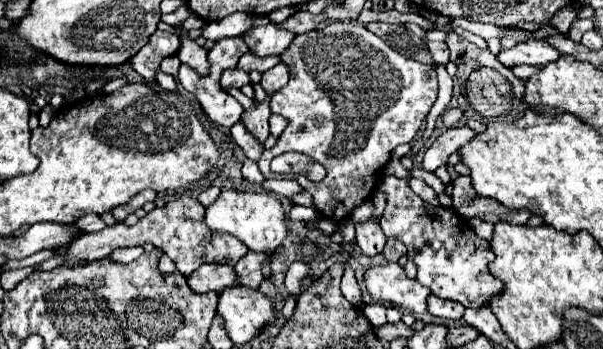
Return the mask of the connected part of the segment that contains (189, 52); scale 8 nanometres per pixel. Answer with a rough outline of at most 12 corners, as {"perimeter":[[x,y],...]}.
{"perimeter":[[181,32],[181,64],[191,66],[199,76],[209,74],[207,50]]}

